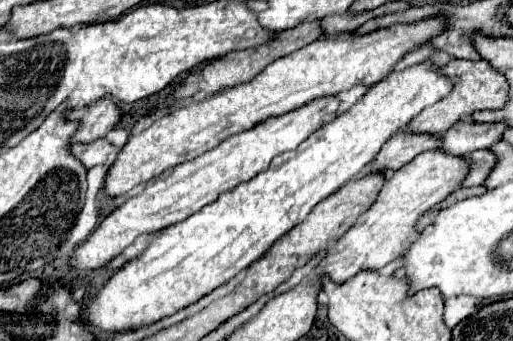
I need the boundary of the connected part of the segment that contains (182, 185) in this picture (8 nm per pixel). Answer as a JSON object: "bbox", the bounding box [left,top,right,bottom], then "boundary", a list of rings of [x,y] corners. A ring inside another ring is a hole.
{"bbox":[73,96,339,272],"boundary":[[[323,96],[315,102],[307,102],[303,110],[291,110],[291,114],[259,122],[259,126],[239,132],[223,140],[213,150],[207,150],[193,160],[175,166],[169,176],[157,178],[155,182],[151,180],[141,192],[129,196],[119,208],[105,216],[105,220],[93,230],[93,234],[73,252],[73,270],[81,272],[101,268],[103,264],[119,256],[129,244],[133,244],[137,236],[177,224],[201,210],[205,204],[213,202],[221,192],[227,192],[237,184],[251,180],[255,174],[267,170],[275,156],[295,150],[307,136],[319,130],[329,116],[335,116],[339,112],[339,104],[339,98],[335,96]]]}

